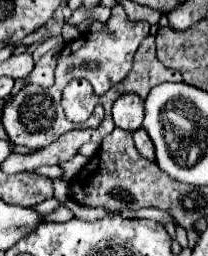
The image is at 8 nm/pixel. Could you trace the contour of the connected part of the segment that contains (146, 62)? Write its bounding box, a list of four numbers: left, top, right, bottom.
[99,36,181,114]

